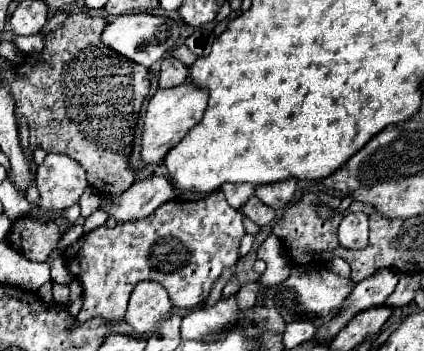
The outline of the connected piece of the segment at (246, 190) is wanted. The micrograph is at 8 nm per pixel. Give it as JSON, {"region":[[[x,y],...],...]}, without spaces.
{"region":[[[224,183],[220,187],[228,199],[228,203],[234,207],[234,209],[240,209],[242,203],[246,203],[252,195],[254,195],[254,185],[252,183]]]}

